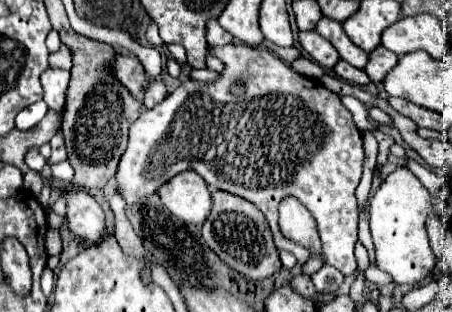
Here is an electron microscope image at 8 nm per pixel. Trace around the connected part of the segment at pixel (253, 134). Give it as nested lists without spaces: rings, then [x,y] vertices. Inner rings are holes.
[[[223,44],[209,46],[209,52],[223,60],[225,70],[215,82],[203,84],[201,92],[183,92],[183,88],[169,94],[161,104],[151,110],[143,110],[137,122],[131,126],[129,144],[121,156],[119,168],[113,176],[117,192],[123,196],[127,208],[151,196],[161,184],[185,170],[195,170],[215,190],[225,190],[253,202],[267,218],[275,246],[289,250],[297,256],[299,264],[307,262],[309,250],[299,242],[285,238],[277,226],[277,204],[283,196],[295,196],[315,218],[319,238],[323,244],[325,264],[335,266],[341,274],[351,276],[355,272],[355,242],[357,242],[357,200],[355,188],[363,170],[363,136],[355,126],[351,112],[341,104],[339,96],[327,90],[321,82],[297,74],[281,58],[265,48],[253,48],[249,44]],[[241,78],[247,86],[245,96],[231,96],[229,86]],[[179,100],[191,104],[179,104]]]

